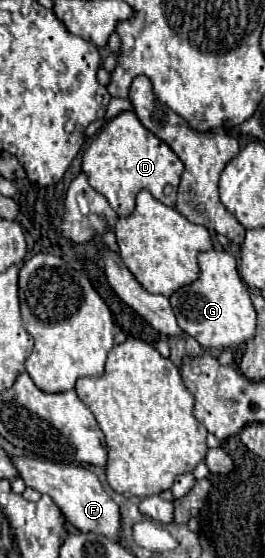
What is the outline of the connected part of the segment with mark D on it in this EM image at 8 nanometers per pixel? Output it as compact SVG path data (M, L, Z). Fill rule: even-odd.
M124 111L108 121L94 137L82 157L82 171L90 185L108 199L116 215L128 217L134 211L134 199L142 189L148 189L158 201L164 201L164 205L174 207L184 165L164 141L140 123L134 111Z

